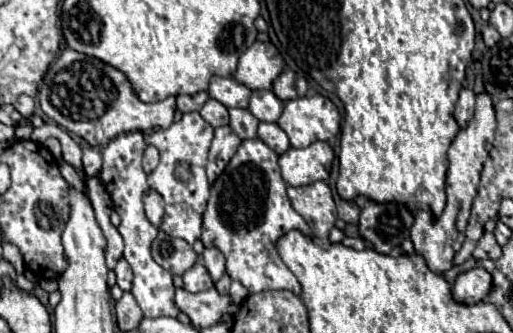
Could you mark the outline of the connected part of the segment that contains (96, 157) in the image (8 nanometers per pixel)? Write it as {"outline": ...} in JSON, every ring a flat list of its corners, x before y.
{"outline":[[87,147,83,149,83,169,87,175,99,175,101,173,101,153]]}

